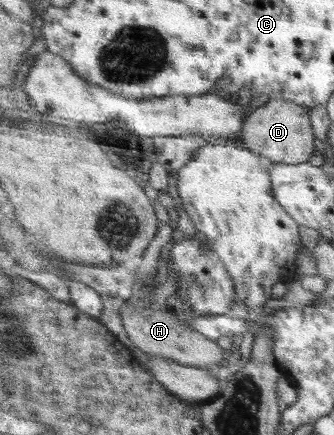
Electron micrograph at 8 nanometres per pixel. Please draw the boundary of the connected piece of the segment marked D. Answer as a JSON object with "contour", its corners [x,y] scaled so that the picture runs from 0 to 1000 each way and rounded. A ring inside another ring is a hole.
{"contour":[[[811,228],[737,274],[725,306],[734,338],[781,356],[799,372],[904,377],[931,370],[949,333],[931,251],[862,230]]]}

